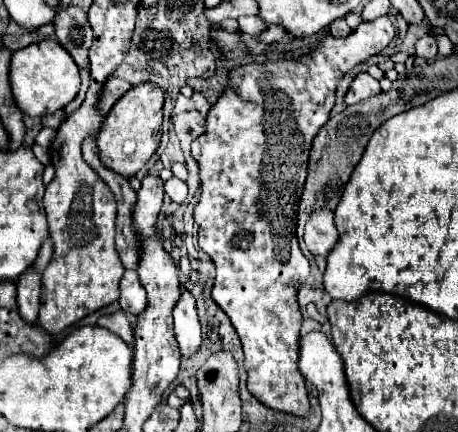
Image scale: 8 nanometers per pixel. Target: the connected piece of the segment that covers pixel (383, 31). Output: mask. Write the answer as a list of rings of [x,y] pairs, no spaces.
[[[380,16],[372,22],[360,22],[356,30],[352,30],[350,36],[346,38],[334,38],[334,36],[328,36],[326,40],[320,42],[320,46],[316,50],[312,50],[310,54],[306,54],[304,58],[296,58],[296,60],[268,60],[264,64],[244,64],[244,66],[238,66],[234,70],[228,72],[228,84],[222,92],[222,96],[218,98],[218,102],[210,108],[208,116],[206,116],[206,132],[202,136],[198,136],[194,142],[192,142],[192,156],[194,160],[198,162],[198,168],[200,168],[200,200],[194,208],[194,220],[196,224],[200,226],[200,232],[198,232],[198,240],[200,240],[200,248],[214,260],[216,264],[216,280],[214,280],[214,288],[212,288],[212,298],[216,300],[216,304],[228,314],[228,318],[232,320],[240,340],[242,340],[242,346],[244,346],[244,368],[248,372],[248,390],[254,398],[258,398],[266,408],[272,408],[272,410],[278,410],[278,412],[286,412],[286,414],[294,414],[294,416],[308,416],[310,412],[310,402],[308,402],[308,390],[306,390],[306,380],[300,376],[300,370],[298,370],[298,340],[300,340],[300,322],[302,322],[302,316],[300,316],[300,308],[298,308],[298,302],[296,302],[296,294],[298,294],[298,286],[308,278],[308,272],[310,272],[310,264],[306,260],[306,256],[300,252],[298,248],[298,240],[296,240],[296,212],[298,212],[298,202],[300,202],[300,192],[302,192],[302,186],[304,186],[304,180],[306,180],[306,168],[308,168],[308,152],[310,152],[310,146],[312,146],[312,136],[316,136],[316,130],[320,130],[328,116],[330,116],[330,110],[334,106],[334,92],[336,92],[336,84],[340,82],[340,78],[352,70],[354,66],[366,62],[368,58],[372,58],[374,54],[380,54],[394,38],[396,30],[394,30],[394,24],[388,16]]]

